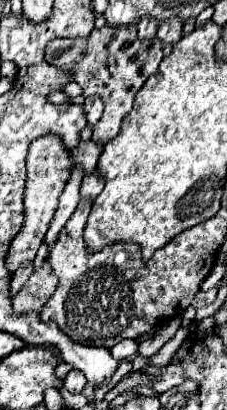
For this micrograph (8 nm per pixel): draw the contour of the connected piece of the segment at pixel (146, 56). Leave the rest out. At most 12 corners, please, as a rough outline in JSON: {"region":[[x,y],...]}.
{"region":[[138,25],[52,39],[46,63],[72,73],[104,115],[94,141],[120,131],[134,95],[158,73],[160,39]]}

